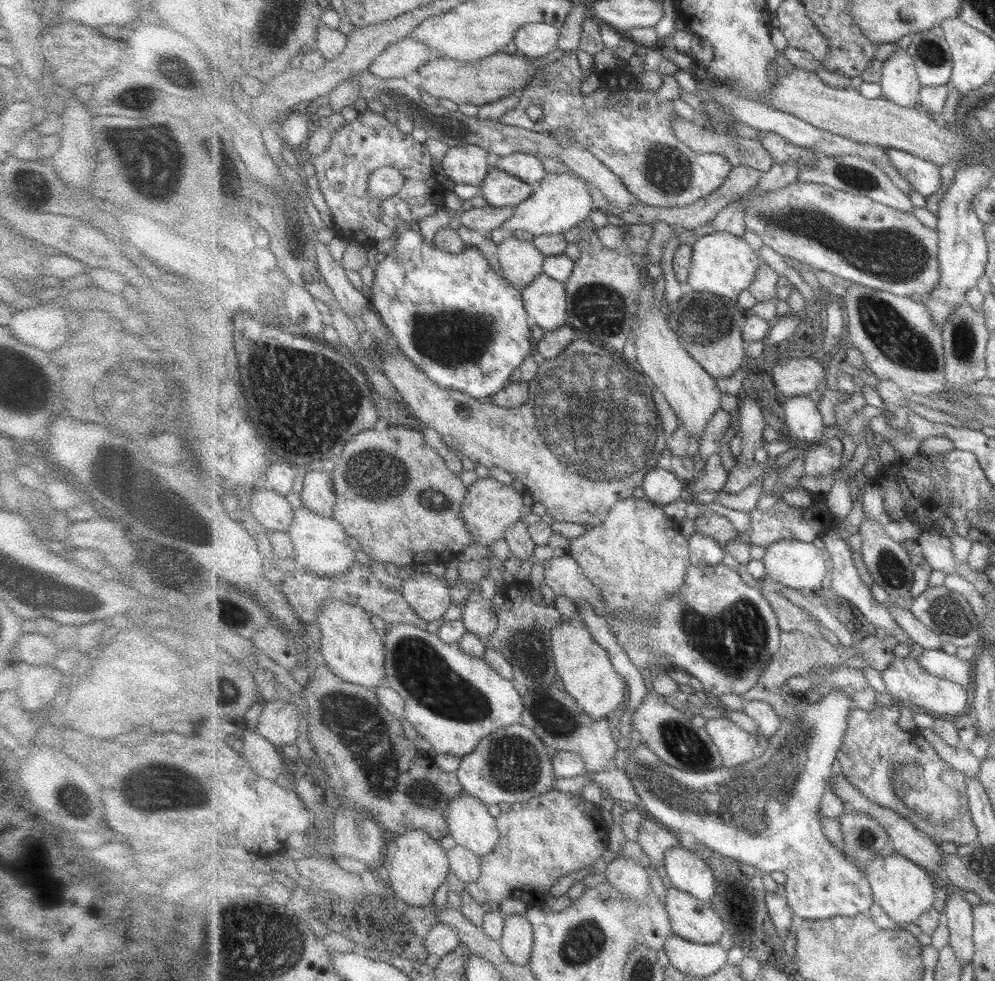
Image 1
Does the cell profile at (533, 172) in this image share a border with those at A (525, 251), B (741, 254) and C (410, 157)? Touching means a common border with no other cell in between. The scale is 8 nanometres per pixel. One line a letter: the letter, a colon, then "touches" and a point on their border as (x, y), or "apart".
A: apart
B: apart
C: apart

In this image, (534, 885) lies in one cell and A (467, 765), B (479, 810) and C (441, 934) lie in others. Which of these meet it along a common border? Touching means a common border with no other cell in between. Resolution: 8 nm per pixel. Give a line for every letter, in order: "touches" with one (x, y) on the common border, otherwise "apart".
A: touches (532, 797)
B: touches (498, 839)
C: apart

